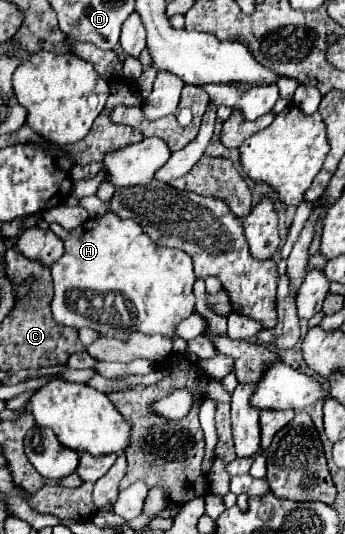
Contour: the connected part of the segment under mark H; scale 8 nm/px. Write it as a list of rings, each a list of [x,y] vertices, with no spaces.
[[[107,212],[105,216],[83,222],[75,230],[66,231],[57,224],[50,224],[49,229],[65,244],[65,254],[51,266],[55,284],[51,310],[59,324],[71,328],[87,326],[99,334],[111,334],[113,338],[127,338],[127,334],[133,334],[133,330],[143,334],[167,334],[173,338],[177,322],[185,320],[195,310],[195,274],[191,258],[181,250],[167,250],[165,246],[151,242],[151,238],[147,238],[147,234],[143,234],[135,222],[115,218],[115,214]]]

